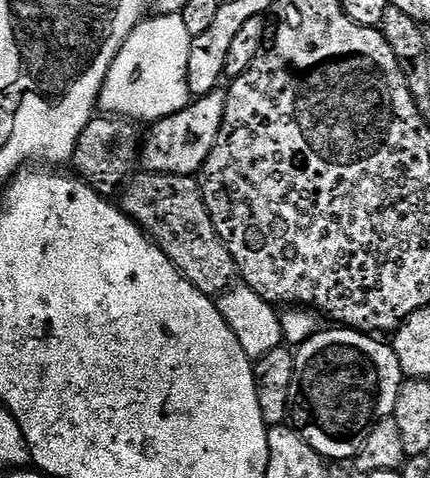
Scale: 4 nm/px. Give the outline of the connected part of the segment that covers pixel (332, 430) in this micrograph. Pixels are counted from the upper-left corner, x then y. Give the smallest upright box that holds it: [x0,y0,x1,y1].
[290,327,404,462]

